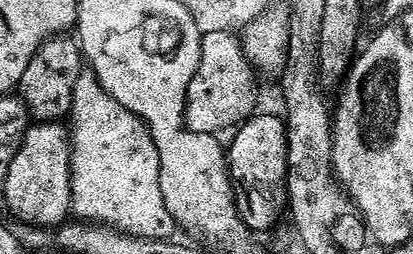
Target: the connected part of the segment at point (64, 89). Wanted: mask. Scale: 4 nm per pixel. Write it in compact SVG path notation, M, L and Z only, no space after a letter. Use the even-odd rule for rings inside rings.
M59 33L53 39L46 39L36 49L28 69L24 69L20 84L20 98L26 110L38 121L58 121L69 116L74 100L76 81L84 69L82 49L73 38Z

